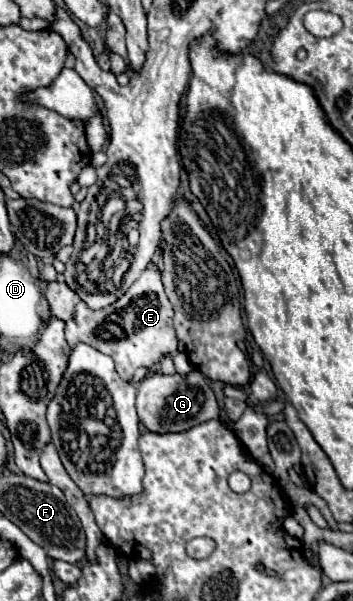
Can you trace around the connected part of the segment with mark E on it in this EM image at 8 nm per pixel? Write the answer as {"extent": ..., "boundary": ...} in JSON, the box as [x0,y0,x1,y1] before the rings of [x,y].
{"extent":[65,267,177,381],"boundary":[[[147,267],[141,277],[127,289],[123,297],[103,309],[89,309],[83,301],[77,303],[73,319],[67,321],[65,337],[71,347],[87,343],[115,361],[117,373],[131,381],[137,367],[153,367],[163,355],[177,355],[177,337],[173,329],[173,307],[165,295],[161,273],[157,267]]]}

